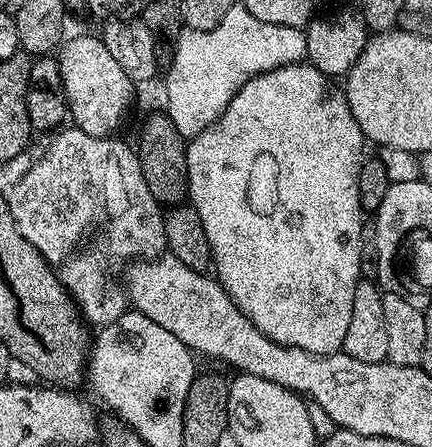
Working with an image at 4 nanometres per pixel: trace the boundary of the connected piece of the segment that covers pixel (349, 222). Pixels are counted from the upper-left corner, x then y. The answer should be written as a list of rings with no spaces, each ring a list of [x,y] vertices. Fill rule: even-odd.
[[[309,62],[290,63],[252,77],[232,97],[228,109],[210,127],[205,127],[199,135],[193,136],[186,144],[188,161],[188,203],[200,217],[204,233],[208,237],[210,258],[216,278],[222,288],[229,293],[232,301],[272,341],[285,347],[304,349],[309,355],[332,355],[341,352],[344,333],[348,333],[348,321],[352,318],[352,297],[360,281],[360,247],[362,222],[356,217],[358,178],[364,152],[364,136],[345,94],[333,87],[331,80]]]

